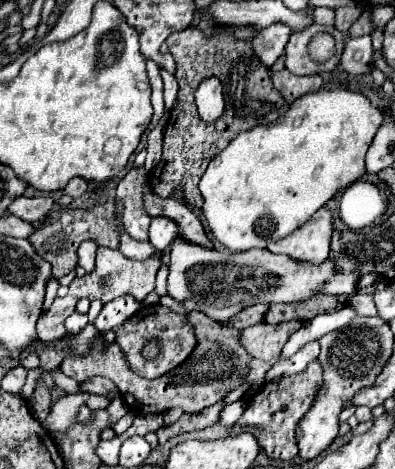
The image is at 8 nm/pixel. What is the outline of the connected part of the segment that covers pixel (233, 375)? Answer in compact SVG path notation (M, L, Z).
M191 311L188 314L188 320L196 328L198 344L186 362L188 360L198 360L198 358L204 356L204 364L192 364L192 372L172 370L170 374L160 376L158 380L144 380L144 378L130 372L124 353L115 341L108 345L104 351L106 346L104 336L96 340L92 354L82 356L82 358L72 358L70 356L62 362L60 370L66 376L74 378L76 382L84 382L92 376L110 378L116 384L116 388L120 390L120 394L122 394L124 402L128 404L128 408L138 412L138 414L158 414L158 412L166 412L168 408L176 408L176 406L180 406L188 414L194 414L198 410L214 406L230 390L238 388L244 380L244 374L248 374L248 364L250 364L252 358L248 356L248 352L242 352L242 348L240 348L240 342L238 342L240 330L230 330L226 326L220 326L220 324L198 311Z

